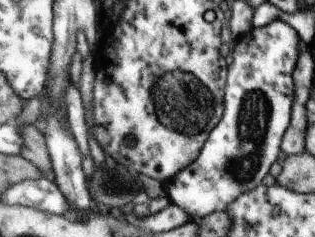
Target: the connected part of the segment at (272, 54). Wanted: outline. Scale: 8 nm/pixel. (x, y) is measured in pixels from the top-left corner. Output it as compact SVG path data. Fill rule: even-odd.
M275 19L259 28L251 28L248 34L234 43L220 121L211 129L197 159L164 183L170 203L180 206L192 221L198 221L212 212L224 212L236 197L251 192L276 161L280 153L278 145L290 121L294 96L291 73L298 59L299 41L298 34L290 25Z

